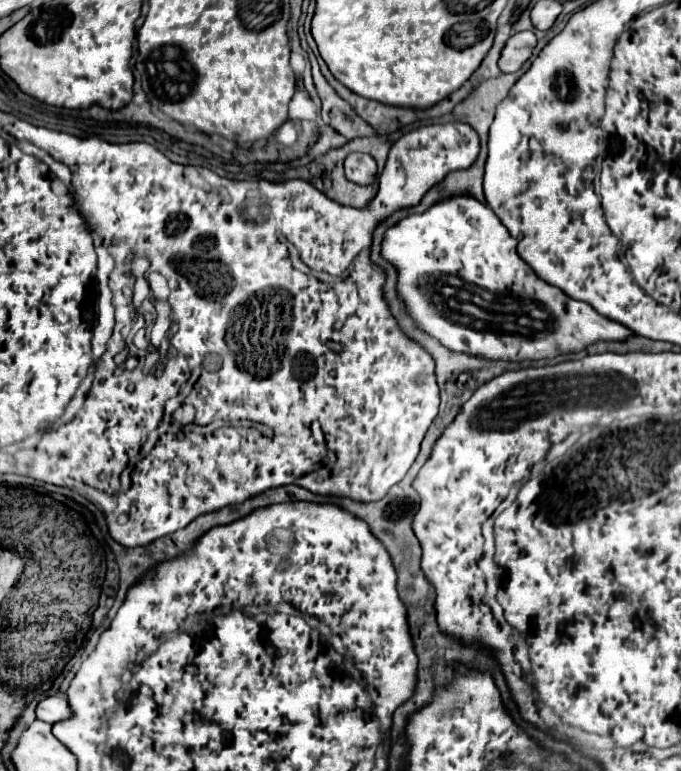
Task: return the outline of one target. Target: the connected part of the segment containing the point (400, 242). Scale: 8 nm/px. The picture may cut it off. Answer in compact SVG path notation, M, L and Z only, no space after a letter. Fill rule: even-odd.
M456 195L452 199L442 199L438 203L434 203L428 211L424 211L422 215L410 215L402 221L398 221L396 225L392 225L382 239L382 257L394 265L394 269L398 271L398 283L396 283L396 293L404 303L404 309L408 313L408 317L416 323L416 327L428 335L432 335L442 347L456 351L456 353L466 353L478 359L488 359L488 361L538 361L538 359L554 359L562 353L578 353L582 349L586 349L588 345L594 345L598 341L626 341L628 337L634 335L634 331L630 331L628 327L610 321L606 317L602 317L600 313L596 313L588 303L584 301L576 301L572 297L568 297L562 289L548 285L546 281L542 281L530 265L526 265L518 253L516 253L516 239L510 237L510 233L502 227L500 219L496 217L496 213L486 205L480 203L478 199L472 199L472 195Z

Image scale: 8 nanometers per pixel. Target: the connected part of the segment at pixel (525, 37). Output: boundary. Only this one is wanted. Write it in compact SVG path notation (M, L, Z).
M520 31L512 35L502 49L500 63L498 63L500 71L502 73L518 71L530 59L534 47L536 47L536 35L532 31Z

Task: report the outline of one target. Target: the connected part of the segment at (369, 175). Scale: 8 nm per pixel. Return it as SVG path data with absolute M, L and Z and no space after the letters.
M362 153L348 155L348 159L344 161L344 169L346 169L346 177L360 185L373 183L377 176L375 160L370 155L362 155Z

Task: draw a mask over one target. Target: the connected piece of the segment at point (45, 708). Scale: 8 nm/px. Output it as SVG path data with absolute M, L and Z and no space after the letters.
M50 695L36 705L36 717L50 725L60 719L66 719L68 715L70 715L70 707L68 707L66 697L62 695Z

